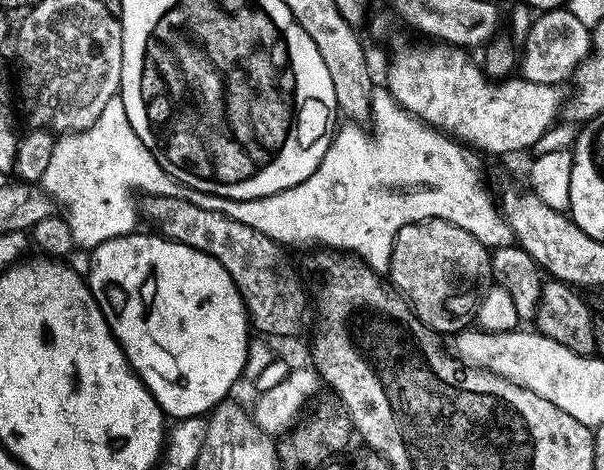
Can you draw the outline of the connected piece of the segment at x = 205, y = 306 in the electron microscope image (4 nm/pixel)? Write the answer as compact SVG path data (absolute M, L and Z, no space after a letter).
M157 233L138 234L121 235L112 241L104 241L99 247L93 248L91 255L94 256L90 259L90 275L88 274L90 292L94 294L98 308L102 310L108 321L110 332L116 336L119 345L122 346L122 351L126 354L127 361L130 362L130 368L136 372L143 385L150 390L152 397L160 405L162 414L174 421L194 416L205 416L207 413L213 412L214 408L229 396L226 394L233 389L234 382L238 378L240 380L243 378L248 349L252 342L252 324L249 315L246 313L246 306L232 281L232 277L228 277L228 269L224 269L224 265L220 265L220 261L216 261L216 257L208 257L208 253L200 253L183 243L164 239Z

